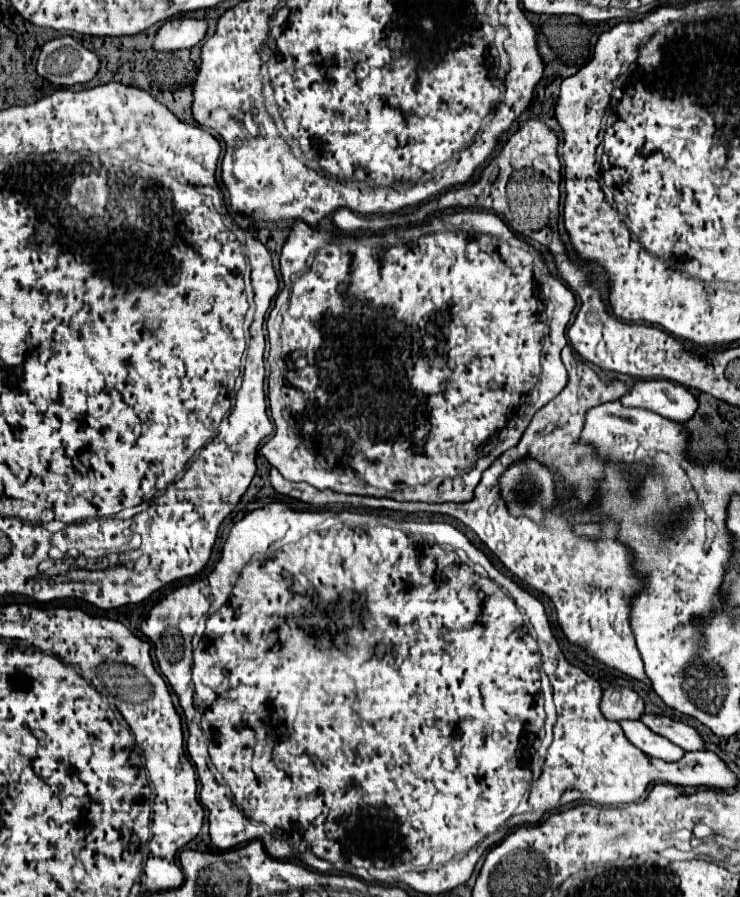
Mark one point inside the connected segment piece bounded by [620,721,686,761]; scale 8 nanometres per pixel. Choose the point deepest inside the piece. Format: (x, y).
(648, 742)

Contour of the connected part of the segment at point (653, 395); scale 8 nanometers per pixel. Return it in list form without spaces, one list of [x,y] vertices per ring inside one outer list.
[[[634,381],[620,397],[624,407],[642,407],[672,421],[686,421],[694,415],[698,403],[682,385],[670,381]]]

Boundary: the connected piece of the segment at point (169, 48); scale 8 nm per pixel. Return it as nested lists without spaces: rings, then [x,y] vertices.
[[[170,19],[164,21],[162,27],[158,29],[152,49],[160,53],[172,53],[178,49],[194,47],[202,37],[206,35],[206,23],[200,19]]]

